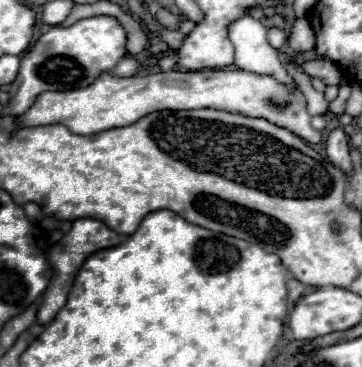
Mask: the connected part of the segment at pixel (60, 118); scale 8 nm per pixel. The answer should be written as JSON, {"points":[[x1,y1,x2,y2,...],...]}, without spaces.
{"points":[[169,70,169,72,149,72,149,74,135,74,129,78,115,76,113,72,101,72,97,80,85,88,65,90,65,92,43,92,35,104,17,118,19,126,41,126,41,124,65,124,73,134,97,134,109,128,121,128,137,122,139,118,157,112,157,110,193,110,193,108,215,108,225,112,235,112,251,118,265,118,277,124,277,118,283,118,283,128,291,130,293,134,301,136,309,144,319,144,323,134,311,126,311,114,307,110,307,98,299,88,289,88,273,76,257,76,245,70,199,70,199,72,183,72,183,70]]}

